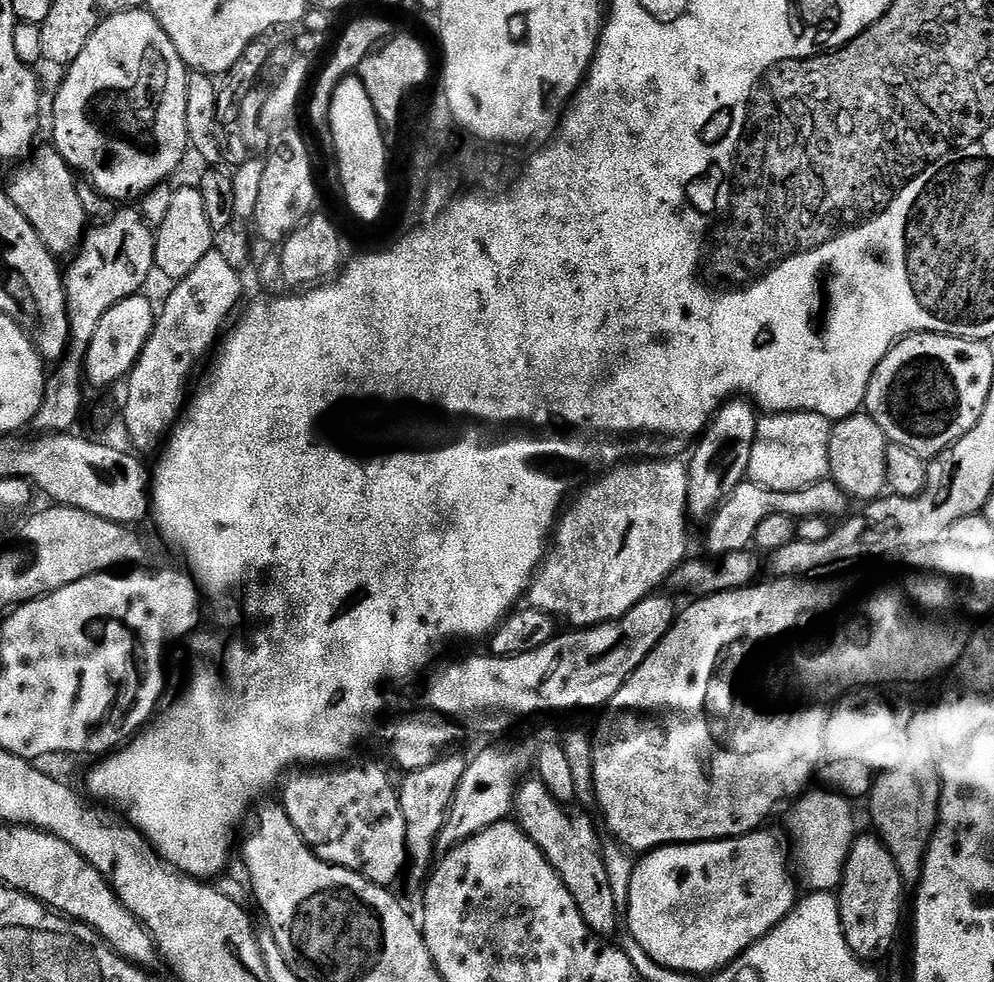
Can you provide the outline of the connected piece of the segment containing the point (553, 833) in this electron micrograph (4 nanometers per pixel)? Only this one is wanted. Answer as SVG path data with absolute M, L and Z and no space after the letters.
M525 779L514 793L515 823L534 841L556 871L570 898L574 900L580 917L584 919L584 925L597 937L605 938L616 926L618 906L605 878L602 844L599 844L594 828L586 817L568 812L572 810L557 803L540 779L531 779Z

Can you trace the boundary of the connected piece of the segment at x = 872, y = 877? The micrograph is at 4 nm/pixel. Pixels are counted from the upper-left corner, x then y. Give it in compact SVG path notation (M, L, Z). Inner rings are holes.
M857 835L845 860L838 887L838 905L846 946L862 962L876 962L892 948L900 932L900 907L904 904L906 882L892 856L875 835Z

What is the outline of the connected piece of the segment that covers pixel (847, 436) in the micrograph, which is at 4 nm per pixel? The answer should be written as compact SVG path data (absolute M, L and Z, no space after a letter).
M861 410L853 416L847 416L832 424L832 433L828 439L828 476L853 501L867 502L878 500L885 495L886 482L886 450L890 441L869 416L867 411Z

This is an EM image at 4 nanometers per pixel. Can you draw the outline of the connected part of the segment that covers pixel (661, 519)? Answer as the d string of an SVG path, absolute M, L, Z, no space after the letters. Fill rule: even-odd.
M682 459L680 460L640 460L637 464L628 464L621 462L615 466L609 467L572 505L559 513L558 519L554 525L554 535L547 545L543 554L543 559L539 562L539 567L532 573L531 583L528 585L526 600L531 607L542 610L546 615L555 618L557 621L569 620L569 625L577 629L606 624L610 620L620 620L638 602L642 602L647 596L653 595L657 591L656 586L664 581L683 563L689 555L688 552L688 526L684 522L688 516L688 466Z

